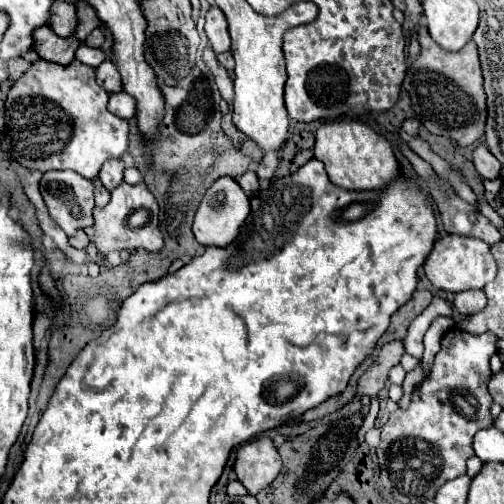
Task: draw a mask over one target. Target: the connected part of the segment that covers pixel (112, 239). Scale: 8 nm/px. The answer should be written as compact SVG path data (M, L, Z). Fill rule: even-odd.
M122 182L112 190L112 198L104 208L94 208L94 236L90 242L98 248L100 254L108 256L114 250L136 250L144 248L148 252L158 252L164 246L162 232L158 228L158 204L146 184L126 184Z

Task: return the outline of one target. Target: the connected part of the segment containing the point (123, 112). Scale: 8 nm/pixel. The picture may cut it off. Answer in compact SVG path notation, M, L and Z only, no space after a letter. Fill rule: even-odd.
M118 92L118 94L110 94L110 100L108 100L108 110L124 120L130 120L134 118L136 114L136 102L132 96L128 96L126 92Z

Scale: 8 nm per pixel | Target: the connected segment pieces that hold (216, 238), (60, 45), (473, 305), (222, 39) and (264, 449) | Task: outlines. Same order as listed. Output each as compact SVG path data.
M222 176L206 190L196 210L192 232L202 246L228 246L238 236L238 230L248 214L250 214L250 202L240 184L230 176Z
M40 26L32 34L34 34L34 50L38 52L38 56L62 66L74 60L74 52L80 46L78 38L74 36L60 38L58 34L52 32L50 26Z
M464 290L464 292L458 292L454 298L454 308L466 316L472 316L484 310L484 306L486 306L486 296L482 290Z
M212 6L206 14L206 36L214 48L216 54L230 50L230 36L228 36L228 22L224 12L218 6Z
M258 436L236 450L234 472L244 488L256 496L268 484L274 482L282 468L278 450L268 436Z

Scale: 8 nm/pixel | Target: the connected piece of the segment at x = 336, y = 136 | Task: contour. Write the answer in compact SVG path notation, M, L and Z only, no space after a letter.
M340 120L340 122L322 124L316 132L314 158L324 162L330 182L346 190L382 188L390 184L398 172L398 162L392 144L374 128L358 120Z

